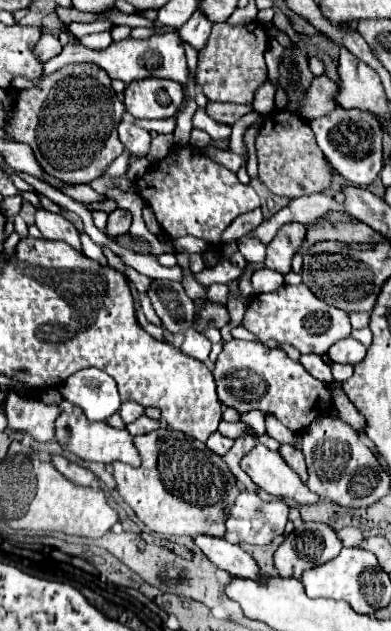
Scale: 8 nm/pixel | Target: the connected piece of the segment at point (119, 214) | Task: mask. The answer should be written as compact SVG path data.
M116 208L108 216L108 230L110 234L126 234L126 230L130 228L130 222L132 222L132 214L124 208Z

